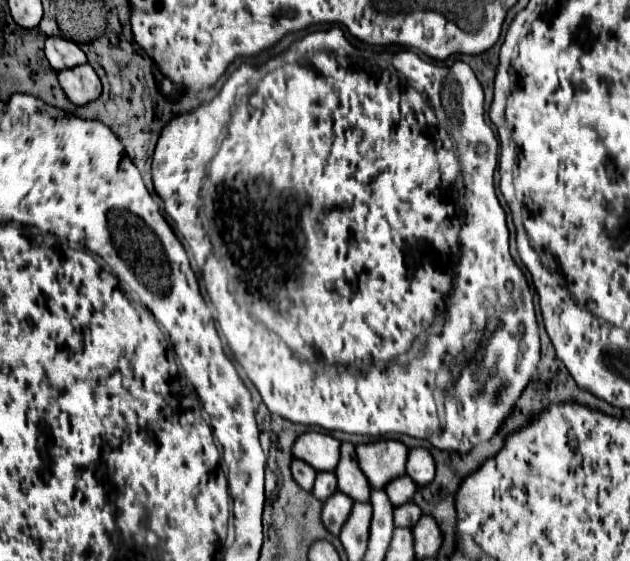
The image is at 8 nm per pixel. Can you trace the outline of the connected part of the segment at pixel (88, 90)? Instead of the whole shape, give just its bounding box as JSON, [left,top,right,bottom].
[58,64,102,106]

